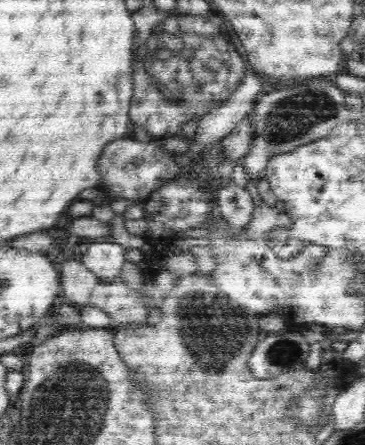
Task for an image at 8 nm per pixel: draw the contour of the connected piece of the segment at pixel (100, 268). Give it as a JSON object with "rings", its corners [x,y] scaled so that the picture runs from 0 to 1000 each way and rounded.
{"rings":[[[249,544],[222,580],[236,602],[271,629],[304,634],[318,627],[342,593],[342,562],[353,560],[315,544]]]}

